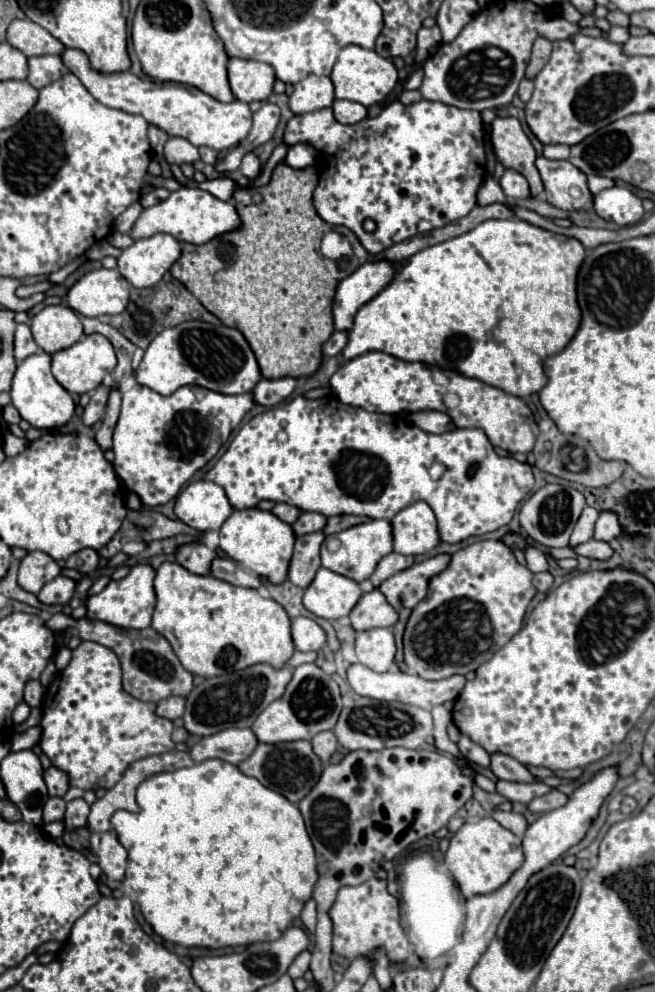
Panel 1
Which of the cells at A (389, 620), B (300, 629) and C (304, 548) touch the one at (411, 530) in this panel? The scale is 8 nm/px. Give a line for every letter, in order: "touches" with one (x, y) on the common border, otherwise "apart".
A: apart
B: apart
C: apart

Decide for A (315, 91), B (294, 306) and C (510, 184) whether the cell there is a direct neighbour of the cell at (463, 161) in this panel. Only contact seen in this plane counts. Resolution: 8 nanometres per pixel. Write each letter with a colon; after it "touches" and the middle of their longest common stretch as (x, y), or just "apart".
A: touches (312, 110)
B: touches (312, 199)
C: apart

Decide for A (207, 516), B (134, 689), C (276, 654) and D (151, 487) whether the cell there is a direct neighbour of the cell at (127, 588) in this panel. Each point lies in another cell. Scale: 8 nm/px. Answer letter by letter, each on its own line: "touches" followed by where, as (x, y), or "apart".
A: apart
B: touches (116, 626)
C: touches (155, 596)
D: apart

